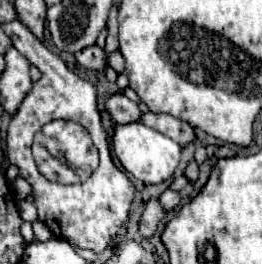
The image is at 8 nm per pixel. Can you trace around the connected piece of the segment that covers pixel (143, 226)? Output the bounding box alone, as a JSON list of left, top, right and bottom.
[139,198,165,238]

